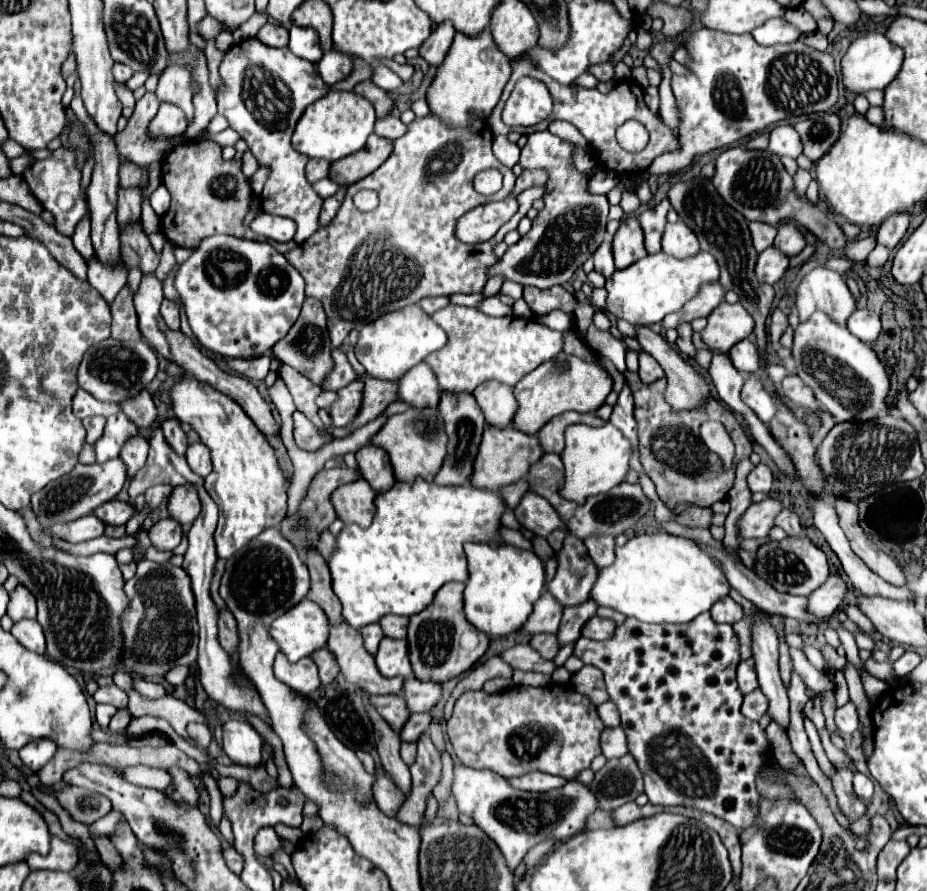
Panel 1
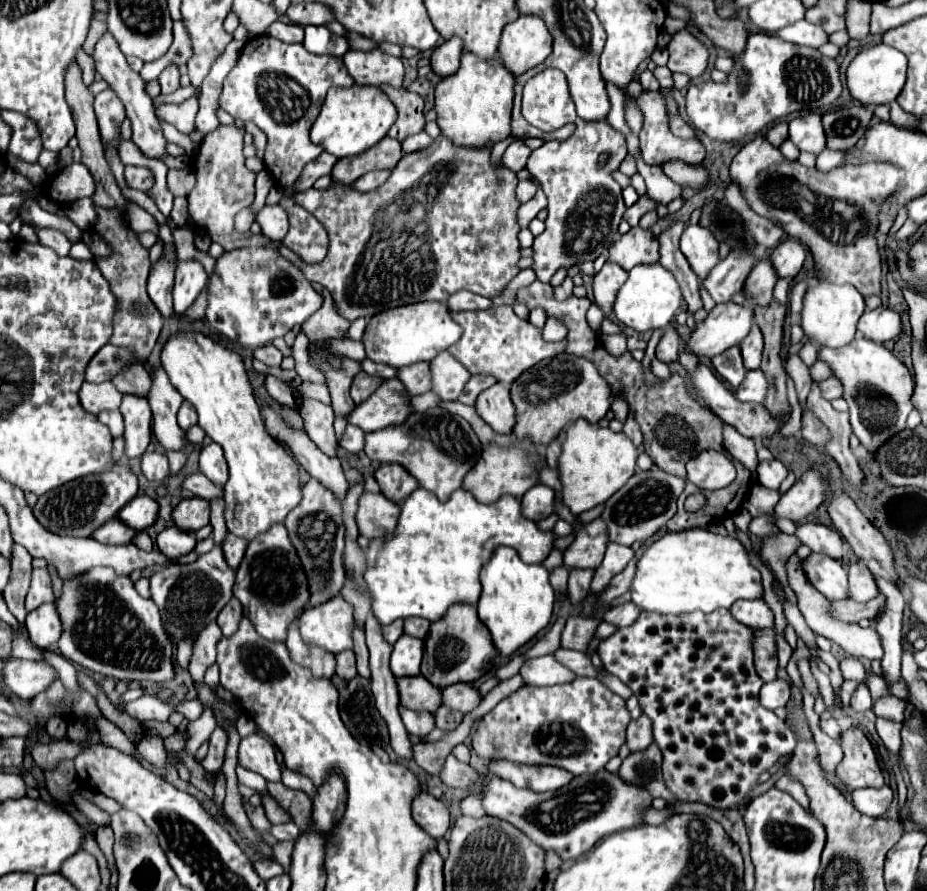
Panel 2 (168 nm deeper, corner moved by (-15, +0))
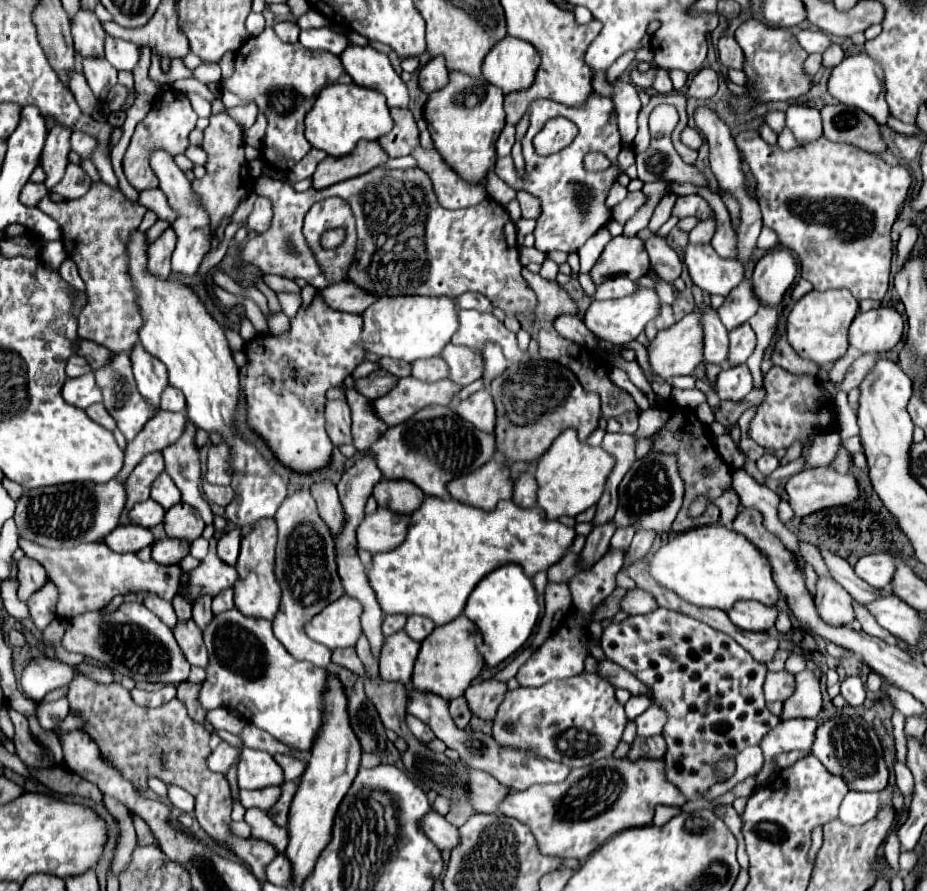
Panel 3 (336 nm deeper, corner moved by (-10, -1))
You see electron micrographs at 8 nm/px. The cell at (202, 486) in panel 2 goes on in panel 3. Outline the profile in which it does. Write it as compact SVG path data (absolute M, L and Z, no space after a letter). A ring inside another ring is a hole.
M208 482L202 484L202 490L204 490L204 496L210 504L216 504L216 506L228 506L232 500L234 500L234 490L230 486L212 486Z

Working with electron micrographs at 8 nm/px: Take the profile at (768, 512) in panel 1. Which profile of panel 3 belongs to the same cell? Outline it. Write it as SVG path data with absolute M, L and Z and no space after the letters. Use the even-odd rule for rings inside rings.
M830 466L826 468L812 468L812 470L802 470L800 474L792 476L786 484L786 492L788 492L788 502L794 510L796 516L808 516L812 512L824 510L824 508L832 508L832 506L848 506L854 504L860 498L860 490L858 490L858 482L852 474L838 474L836 470L832 470Z

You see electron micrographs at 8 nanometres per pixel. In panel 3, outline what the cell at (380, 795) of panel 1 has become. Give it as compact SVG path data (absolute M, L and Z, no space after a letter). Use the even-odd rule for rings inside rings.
M430 812L426 814L424 822L424 832L426 836L440 848L440 850L454 850L460 844L460 834L458 828L452 826L450 822L446 822L444 816L440 816L438 812Z

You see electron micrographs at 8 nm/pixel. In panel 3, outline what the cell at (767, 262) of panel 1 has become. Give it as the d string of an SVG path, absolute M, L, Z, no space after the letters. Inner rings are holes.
M744 280L742 286L734 288L734 290L726 296L724 304L718 308L718 314L720 314L722 324L724 324L728 330L734 330L736 326L748 322L748 320L756 314L758 308L760 308L760 304L758 304L758 300L754 298L754 292L750 290L750 282Z

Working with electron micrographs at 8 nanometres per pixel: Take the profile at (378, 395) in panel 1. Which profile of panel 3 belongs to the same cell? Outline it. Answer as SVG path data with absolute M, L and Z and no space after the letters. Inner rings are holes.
M426 358L426 360L418 360L412 364L412 376L424 382L436 382L448 376L448 368L446 362L442 358Z

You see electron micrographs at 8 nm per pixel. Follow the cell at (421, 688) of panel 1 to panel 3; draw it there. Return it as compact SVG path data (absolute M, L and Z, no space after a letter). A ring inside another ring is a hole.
M490 678L484 682L472 684L466 690L466 698L470 702L470 710L474 712L474 716L478 716L482 720L492 720L496 716L498 706L502 704L506 692L508 692L508 688L504 682Z

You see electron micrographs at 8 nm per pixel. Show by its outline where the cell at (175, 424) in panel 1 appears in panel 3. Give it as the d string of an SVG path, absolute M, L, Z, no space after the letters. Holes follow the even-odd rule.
M166 386L164 392L162 392L162 402L160 402L160 408L162 410L172 410L172 412L182 412L184 410L184 398L182 398L182 392L174 386Z

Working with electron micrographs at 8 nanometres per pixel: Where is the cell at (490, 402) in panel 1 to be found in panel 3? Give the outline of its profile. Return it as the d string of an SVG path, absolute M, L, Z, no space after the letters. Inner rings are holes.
M484 388L470 398L458 402L454 410L466 418L470 424L474 424L482 432L494 432L494 420L496 420L496 410L494 402L490 398L490 392Z

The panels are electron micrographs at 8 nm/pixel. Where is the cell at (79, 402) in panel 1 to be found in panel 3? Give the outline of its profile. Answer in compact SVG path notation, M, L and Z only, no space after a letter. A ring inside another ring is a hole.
M88 372L84 376L78 378L66 378L64 386L62 386L62 396L68 404L76 406L76 408L84 408L94 404L94 402L102 402L102 392L94 382L94 374Z

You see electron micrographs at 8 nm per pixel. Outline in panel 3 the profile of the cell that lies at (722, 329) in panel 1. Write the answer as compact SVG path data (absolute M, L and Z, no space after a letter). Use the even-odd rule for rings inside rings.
M696 312L686 314L680 322L676 322L668 330L660 330L646 346L652 372L656 376L660 376L664 382L668 382L674 376L692 374L694 368L704 360L702 358L702 346L704 346L702 340L704 340L704 332L702 332L702 324L700 324L700 314L696 314Z

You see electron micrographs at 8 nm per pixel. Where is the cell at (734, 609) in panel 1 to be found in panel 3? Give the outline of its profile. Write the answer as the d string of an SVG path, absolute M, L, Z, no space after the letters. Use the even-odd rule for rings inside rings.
M738 602L738 606L734 606L728 616L730 620L748 632L766 632L774 626L776 622L776 606L764 606L760 602Z

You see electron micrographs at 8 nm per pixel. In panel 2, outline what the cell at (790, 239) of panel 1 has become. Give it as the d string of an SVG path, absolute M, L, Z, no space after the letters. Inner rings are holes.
M785 239L771 251L771 261L773 261L779 277L797 275L803 267L805 257L807 257L805 245L797 239Z

